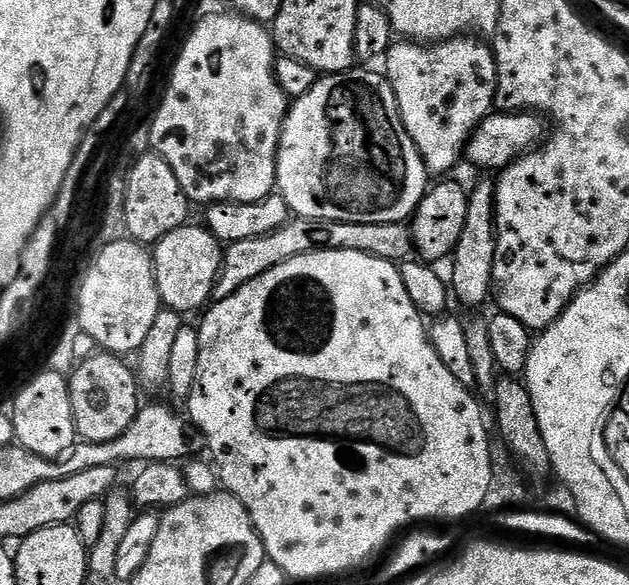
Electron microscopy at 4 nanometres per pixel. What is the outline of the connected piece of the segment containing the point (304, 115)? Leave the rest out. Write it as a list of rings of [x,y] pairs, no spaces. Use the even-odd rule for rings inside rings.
[[[351,70],[349,72],[335,72],[333,74],[323,75],[304,94],[299,100],[293,101],[287,107],[286,121],[280,134],[278,143],[278,161],[276,162],[276,185],[277,195],[284,198],[286,205],[290,207],[294,216],[303,216],[304,218],[324,218],[332,222],[396,222],[401,224],[409,221],[413,217],[418,204],[426,196],[428,191],[428,173],[412,138],[406,133],[404,122],[400,118],[398,103],[394,97],[394,91],[390,81],[386,79],[381,71],[378,72],[358,72]]]

